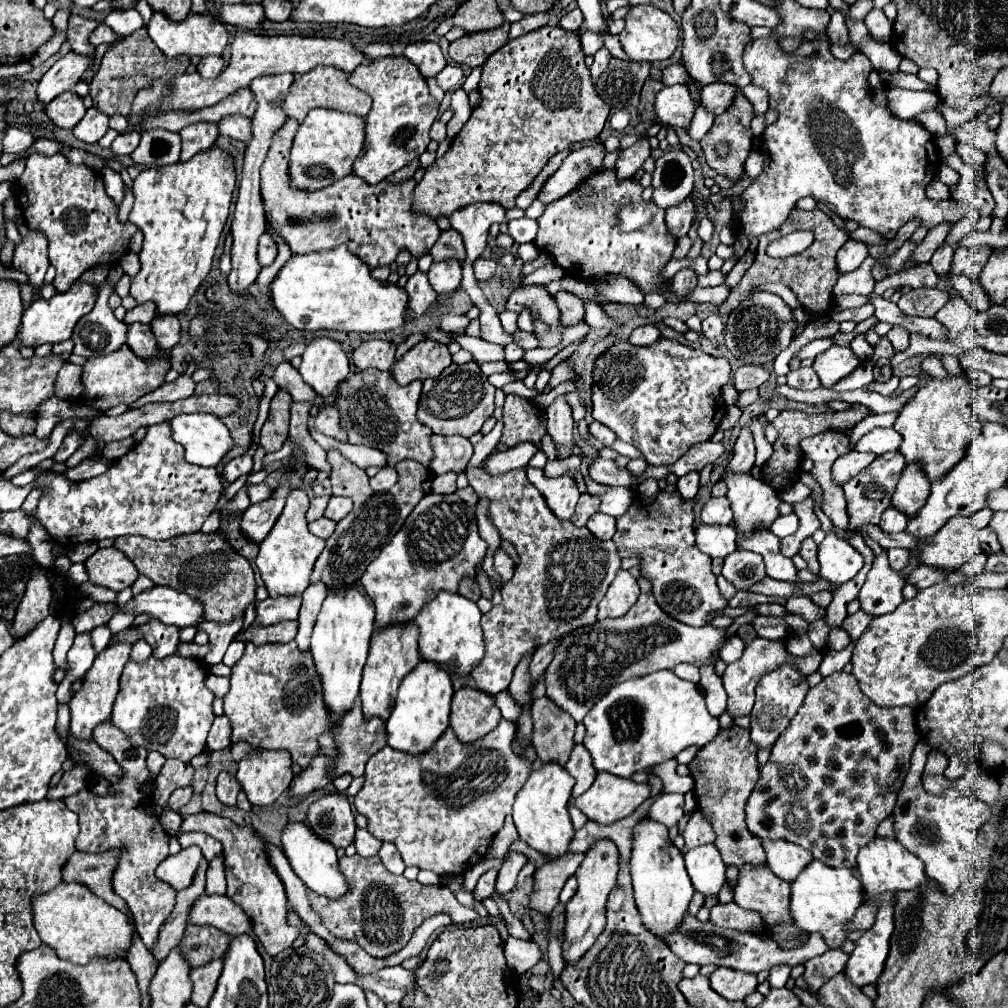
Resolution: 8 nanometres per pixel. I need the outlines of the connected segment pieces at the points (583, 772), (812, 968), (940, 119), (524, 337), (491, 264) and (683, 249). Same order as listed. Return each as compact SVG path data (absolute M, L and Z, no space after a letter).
M584 744L574 746L574 750L570 754L570 760L566 762L566 770L576 778L572 798L580 796L582 792L586 792L592 786L592 782L596 778L596 770L592 768L592 758L588 756L588 750L584 748Z
M840 948L833 949L833 958L826 958L821 956L821 958L812 958L806 962L806 970L804 970L804 980L806 980L806 986L812 990L812 992L818 992L822 988L822 984L825 984L833 976L841 972L848 961L849 955L844 953Z
M922 112L916 116L916 120L920 124L924 124L924 128L928 128L928 132L932 132L934 136L946 136L946 120L940 112Z
M516 330L514 332L514 342L524 348L524 350L530 350L534 348L534 336L530 332L524 332L524 330Z
M478 258L474 262L474 274L478 280L490 280L494 276L496 262L492 258Z
M685 236L677 240L677 245L673 252L674 259L683 259L687 256L690 248L692 246L692 241Z

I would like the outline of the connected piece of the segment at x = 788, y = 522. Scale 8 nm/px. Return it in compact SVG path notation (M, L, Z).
M792 512L788 516L778 516L776 522L772 522L772 528L770 528L778 538L784 538L784 536L790 536L798 530L798 516Z

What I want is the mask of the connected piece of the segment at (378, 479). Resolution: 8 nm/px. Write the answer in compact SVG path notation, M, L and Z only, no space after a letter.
M382 466L382 468L378 470L378 474L376 474L374 478L370 478L370 486L372 486L372 490L376 490L376 492L384 492L384 490L392 488L392 484L396 484L396 480L398 480L396 470L394 470L392 466Z

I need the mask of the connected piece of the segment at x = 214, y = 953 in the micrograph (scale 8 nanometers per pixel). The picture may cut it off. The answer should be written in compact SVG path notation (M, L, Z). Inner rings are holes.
M186 926L184 938L178 946L184 948L184 956L188 956L188 964L202 966L214 958L222 958L230 944L230 936L212 926Z

